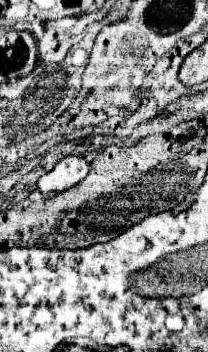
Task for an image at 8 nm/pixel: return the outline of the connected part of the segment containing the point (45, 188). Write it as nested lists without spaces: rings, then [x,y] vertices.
[[[65,156],[55,164],[51,172],[39,178],[37,188],[43,198],[53,198],[71,186],[79,184],[89,174],[89,164],[81,156]]]

